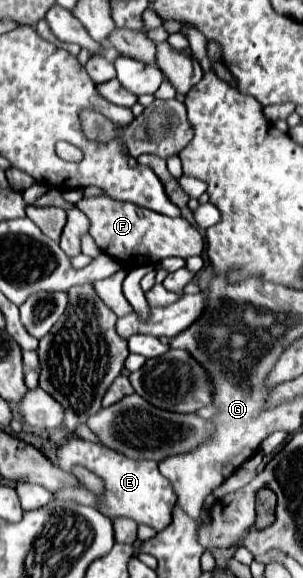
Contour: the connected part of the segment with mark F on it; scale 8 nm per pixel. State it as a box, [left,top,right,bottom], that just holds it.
[77,194,205,270]

